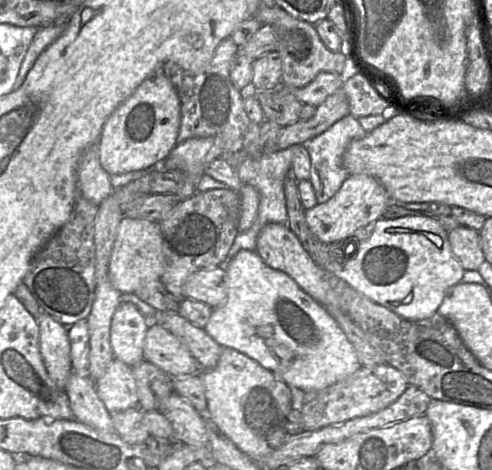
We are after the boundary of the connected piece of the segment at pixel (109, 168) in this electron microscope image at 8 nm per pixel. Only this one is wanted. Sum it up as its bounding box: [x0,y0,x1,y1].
[98,71,180,177]

